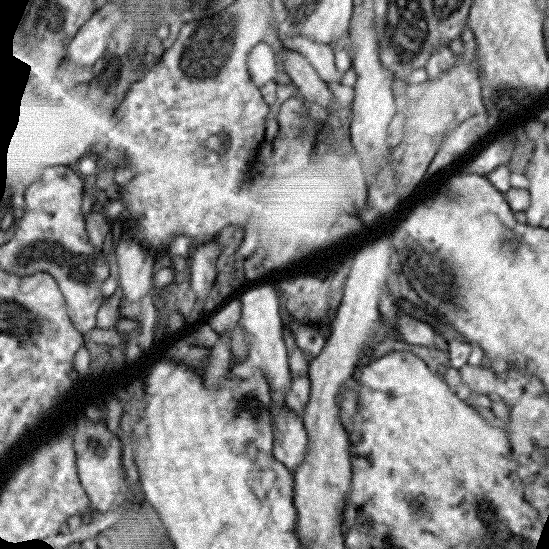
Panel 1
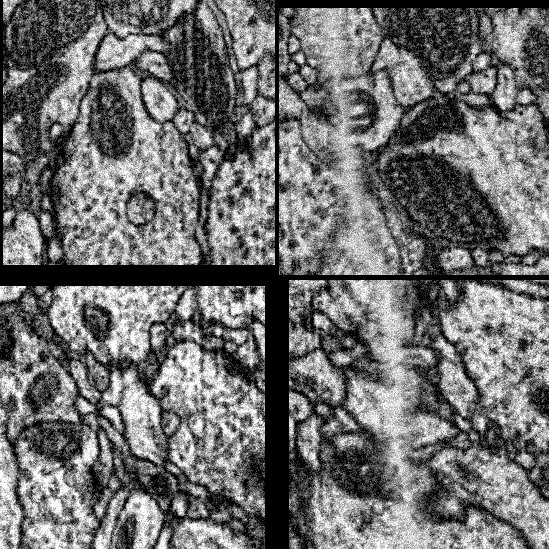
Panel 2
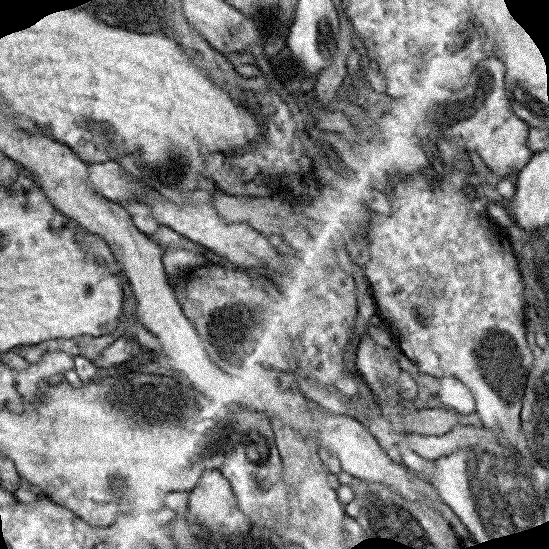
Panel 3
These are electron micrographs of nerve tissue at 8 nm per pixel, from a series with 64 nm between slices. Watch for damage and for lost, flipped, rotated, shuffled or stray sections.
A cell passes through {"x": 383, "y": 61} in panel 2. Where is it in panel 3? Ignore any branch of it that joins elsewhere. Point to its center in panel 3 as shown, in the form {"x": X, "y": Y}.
{"x": 212, "y": 503}

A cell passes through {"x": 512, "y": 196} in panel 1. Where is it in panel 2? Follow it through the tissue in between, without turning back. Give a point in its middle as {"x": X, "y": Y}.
{"x": 483, "y": 81}

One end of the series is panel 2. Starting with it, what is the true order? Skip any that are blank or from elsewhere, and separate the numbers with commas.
2, 3, 1

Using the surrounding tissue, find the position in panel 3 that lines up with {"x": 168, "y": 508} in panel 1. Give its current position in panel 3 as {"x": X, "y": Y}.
{"x": 141, "y": 46}

